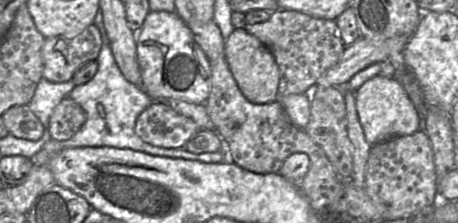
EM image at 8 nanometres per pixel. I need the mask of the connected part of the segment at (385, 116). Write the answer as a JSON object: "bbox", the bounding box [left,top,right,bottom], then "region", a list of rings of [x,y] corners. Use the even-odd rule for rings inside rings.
{"bbox":[354,74,422,147],"region":[[[378,74],[363,83],[354,96],[359,121],[371,147],[389,138],[411,135],[422,129],[420,113],[407,97],[402,85],[394,78]]]}

